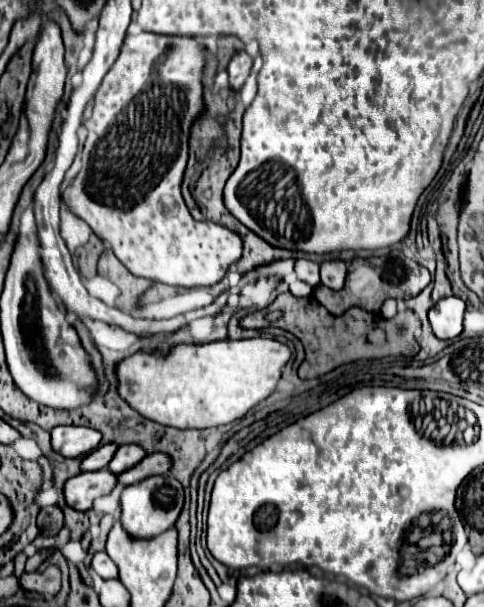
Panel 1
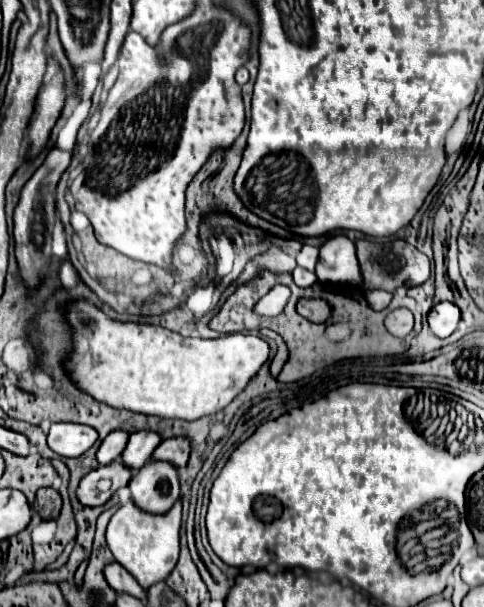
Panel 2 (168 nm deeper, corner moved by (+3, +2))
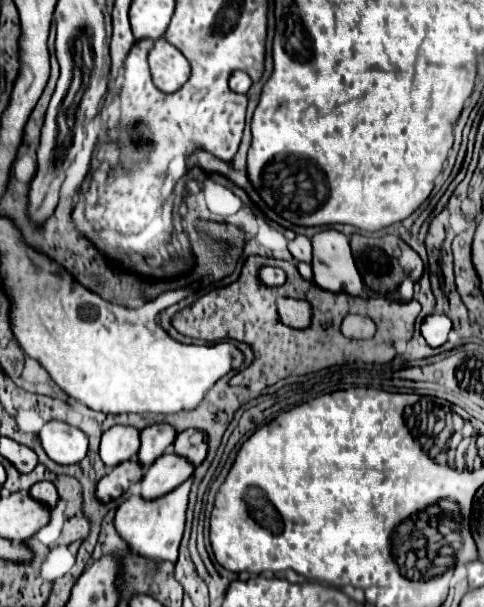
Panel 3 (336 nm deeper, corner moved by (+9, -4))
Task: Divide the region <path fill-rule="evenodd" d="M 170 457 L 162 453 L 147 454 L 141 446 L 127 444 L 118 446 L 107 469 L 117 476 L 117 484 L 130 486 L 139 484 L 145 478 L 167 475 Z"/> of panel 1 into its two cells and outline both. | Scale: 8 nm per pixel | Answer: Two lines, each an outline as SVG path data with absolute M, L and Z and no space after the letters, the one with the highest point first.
M136 444L118 446L112 460L108 463L107 469L118 477L122 472L127 472L138 464L144 456L146 453L143 448Z
M162 453L147 454L127 472L122 472L117 477L117 484L120 486L130 486L139 484L145 478L157 475L167 475L171 462L170 457Z

